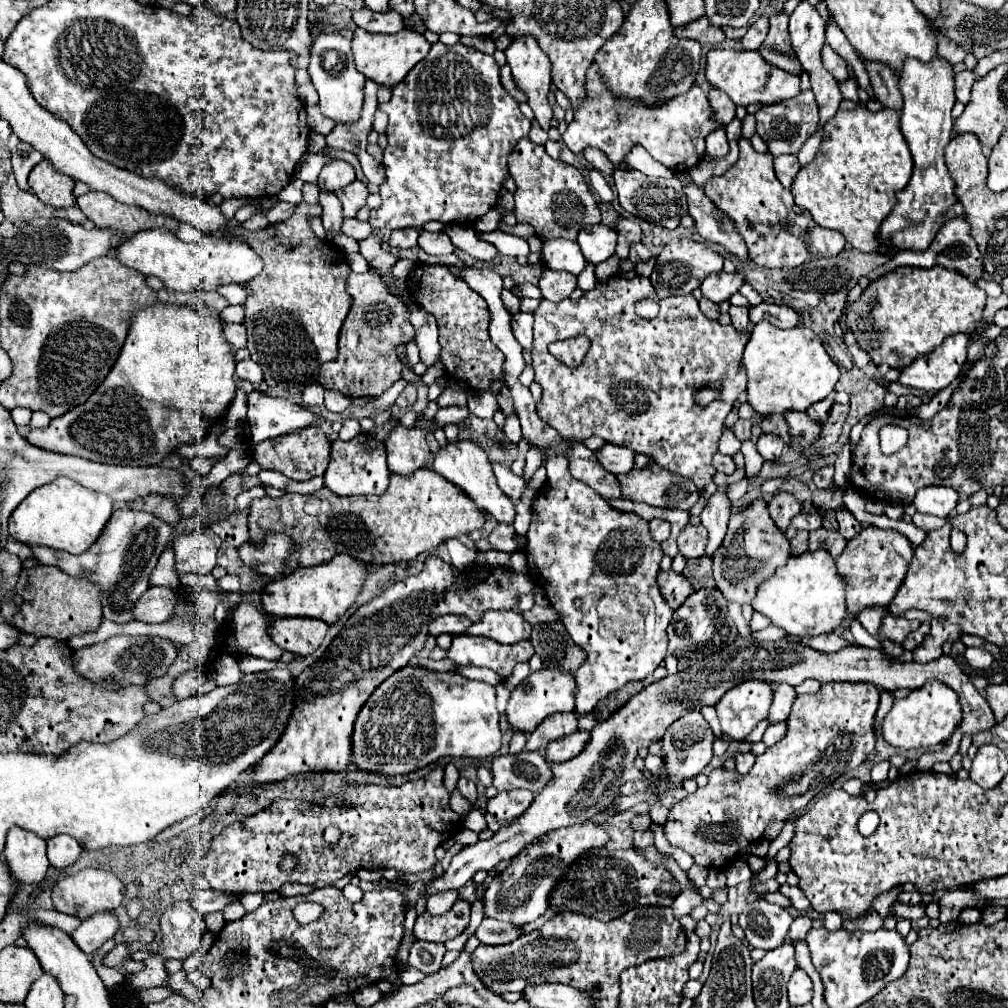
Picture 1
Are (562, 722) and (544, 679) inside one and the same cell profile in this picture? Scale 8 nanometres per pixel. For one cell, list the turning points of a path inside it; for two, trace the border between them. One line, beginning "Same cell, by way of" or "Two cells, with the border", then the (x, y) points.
Two cells, with the border (527, 734), (535, 732), (546, 717), (559, 712), (574, 712)

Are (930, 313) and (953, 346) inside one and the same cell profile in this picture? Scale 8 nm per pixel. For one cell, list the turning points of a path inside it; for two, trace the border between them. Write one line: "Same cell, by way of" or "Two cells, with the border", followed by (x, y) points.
Two cells, with the border (915, 361), (919, 356), (931, 353), (936, 347), (942, 345), (944, 339), (956, 335), (956, 333), (970, 335)

